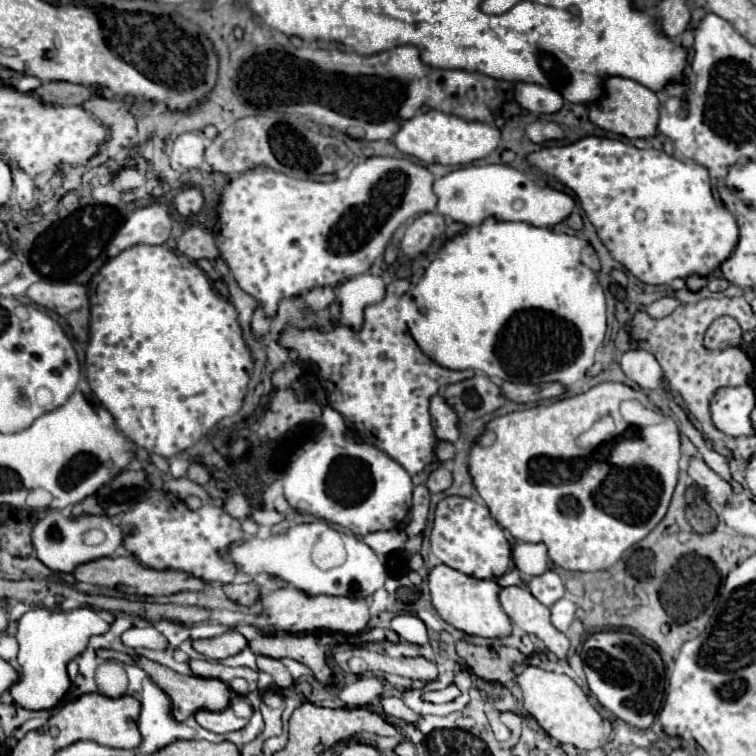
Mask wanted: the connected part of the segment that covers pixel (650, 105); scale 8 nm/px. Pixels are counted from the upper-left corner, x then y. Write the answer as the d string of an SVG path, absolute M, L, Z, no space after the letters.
M608 77L604 81L604 93L590 103L590 121L598 127L612 131L616 135L624 135L630 139L638 137L652 137L658 133L658 95L648 87L628 79L628 77Z

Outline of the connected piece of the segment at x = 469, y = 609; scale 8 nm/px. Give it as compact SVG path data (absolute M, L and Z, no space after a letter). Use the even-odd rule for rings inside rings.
M436 565L428 573L430 601L438 615L452 627L478 637L506 637L512 631L508 615L502 611L498 601L498 583L494 579L476 579L464 575L448 565Z

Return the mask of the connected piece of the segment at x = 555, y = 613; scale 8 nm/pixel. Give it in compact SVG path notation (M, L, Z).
M568 597L558 599L558 603L554 603L554 605L550 607L552 625L554 625L558 631L566 633L568 627L570 627L570 623L574 621L574 613L576 613L576 603L574 603L572 599L568 599Z

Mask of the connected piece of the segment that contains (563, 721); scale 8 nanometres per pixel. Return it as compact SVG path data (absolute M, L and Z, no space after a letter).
M524 667L516 675L516 683L522 689L524 709L540 723L540 727L558 743L570 743L580 751L592 751L596 747L604 747L612 725L604 719L590 703L584 691L568 677L552 671L544 671L540 667Z

